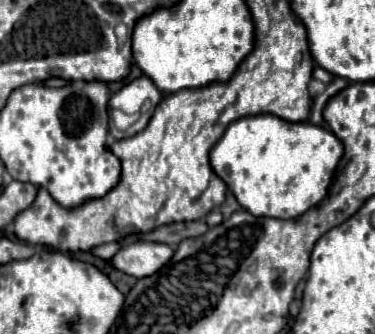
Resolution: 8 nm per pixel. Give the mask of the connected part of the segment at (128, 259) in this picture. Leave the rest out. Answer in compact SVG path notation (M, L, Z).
M137 240L127 246L123 246L111 264L135 278L145 278L155 274L167 260L173 256L173 248L169 244L161 242L147 242L147 240Z

